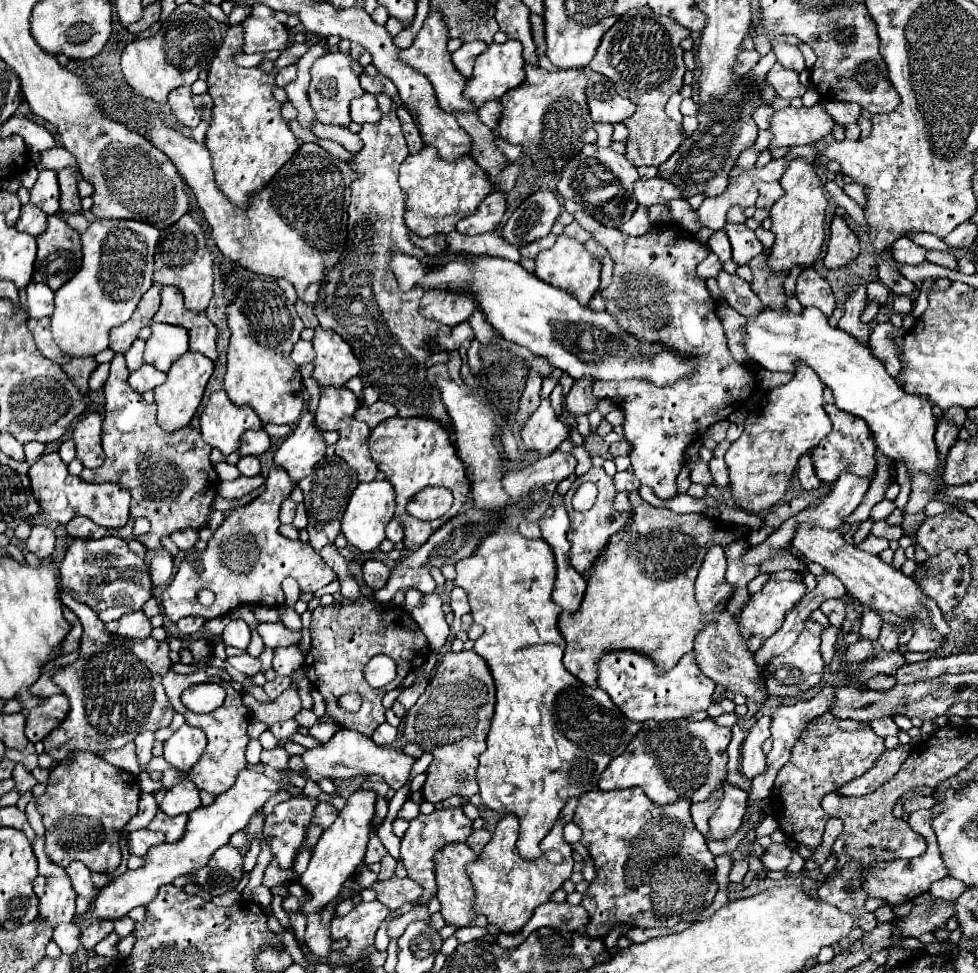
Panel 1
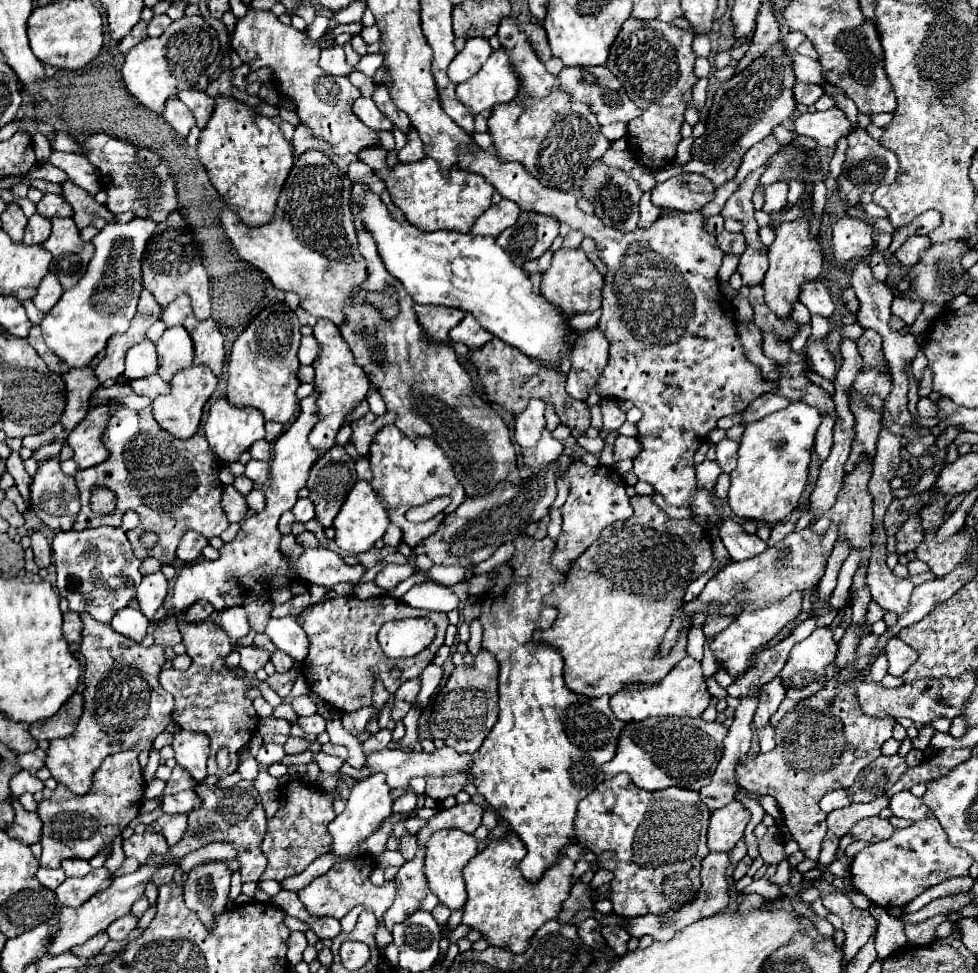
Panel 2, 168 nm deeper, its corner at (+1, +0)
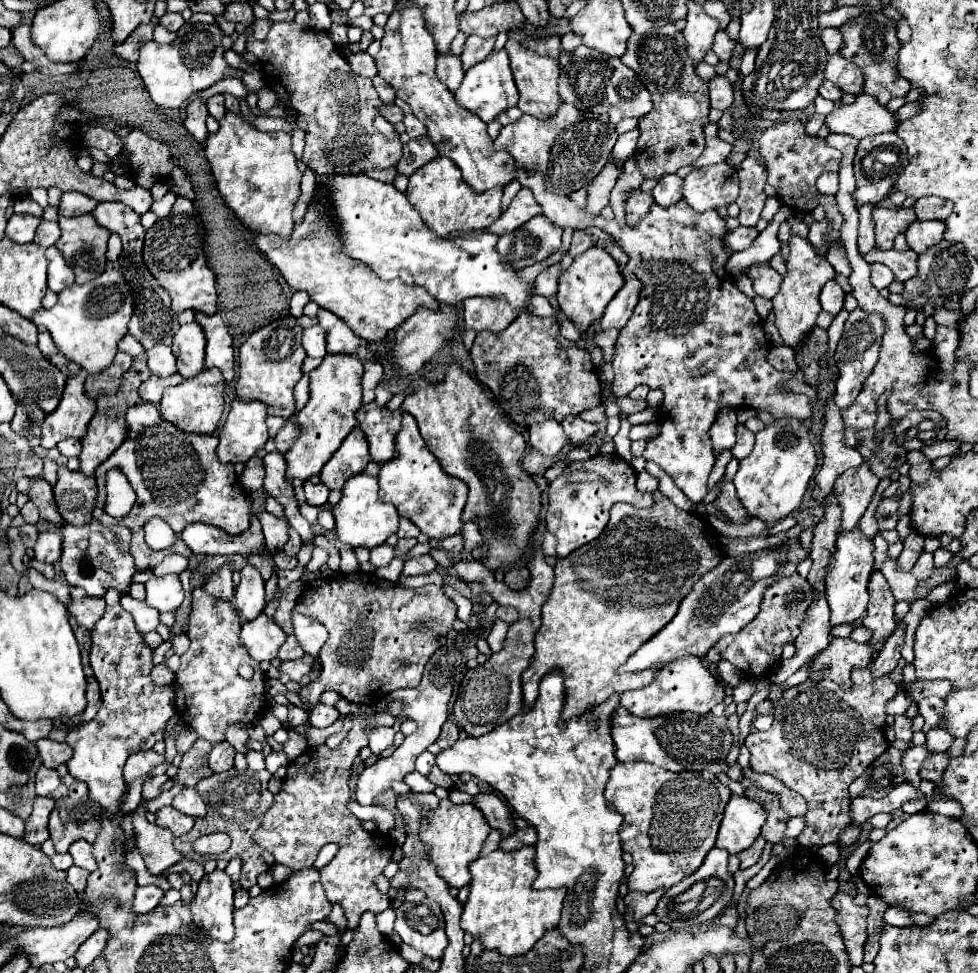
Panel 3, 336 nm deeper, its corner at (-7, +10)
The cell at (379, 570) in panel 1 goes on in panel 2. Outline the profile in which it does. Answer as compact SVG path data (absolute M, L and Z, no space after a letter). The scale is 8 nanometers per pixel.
M388 565L384 571L378 573L376 577L376 585L382 587L384 591L390 591L394 589L398 583L402 583L404 579L412 577L416 573L416 567L414 565Z

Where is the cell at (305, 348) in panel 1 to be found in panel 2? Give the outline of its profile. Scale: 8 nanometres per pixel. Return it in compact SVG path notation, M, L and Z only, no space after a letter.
M302 337L302 345L300 345L300 351L298 351L300 365L312 365L316 355L318 355L318 341L316 341L316 337Z

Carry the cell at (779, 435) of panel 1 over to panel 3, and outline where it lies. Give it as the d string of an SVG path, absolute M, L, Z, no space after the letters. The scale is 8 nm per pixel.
M780 417L756 433L754 449L740 461L740 469L732 483L736 485L738 499L748 517L758 517L772 525L800 507L816 465L818 459L810 437L810 427L798 417Z

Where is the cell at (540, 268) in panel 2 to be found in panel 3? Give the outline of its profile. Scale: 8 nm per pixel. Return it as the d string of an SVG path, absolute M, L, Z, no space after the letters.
M554 263L554 265L546 267L534 281L536 283L536 293L542 295L542 297L554 295L558 291L558 283L556 283L558 275L560 275L560 263Z

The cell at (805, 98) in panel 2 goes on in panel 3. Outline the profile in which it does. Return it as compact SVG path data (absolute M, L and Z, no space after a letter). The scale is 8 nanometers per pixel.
M824 81L822 85L820 85L820 91L818 91L824 99L830 99L830 101L838 101L840 99L840 89L832 83L832 81Z

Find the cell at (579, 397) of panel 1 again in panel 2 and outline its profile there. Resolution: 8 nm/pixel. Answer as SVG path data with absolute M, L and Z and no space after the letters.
M594 327L586 333L582 333L570 353L572 369L568 373L566 391L576 399L586 399L590 393L590 387L600 377L604 365L608 363L608 339L604 333Z

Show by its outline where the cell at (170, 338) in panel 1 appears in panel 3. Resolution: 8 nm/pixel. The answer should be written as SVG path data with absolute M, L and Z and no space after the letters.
M196 321L180 325L180 329L174 333L172 353L178 361L178 373L184 379L194 377L204 369L204 347L204 331L200 331L200 325Z

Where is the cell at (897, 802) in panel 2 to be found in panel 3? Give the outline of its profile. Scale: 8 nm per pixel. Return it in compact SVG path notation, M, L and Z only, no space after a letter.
M932 799L926 805L926 811L946 815L946 817L952 817L952 819L958 819L962 815L962 807L954 799Z

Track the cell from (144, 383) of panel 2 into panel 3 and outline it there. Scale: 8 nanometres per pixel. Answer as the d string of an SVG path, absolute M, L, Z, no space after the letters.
M176 373L176 375L170 375L170 377L150 375L150 377L140 385L138 393L140 393L140 397L142 397L144 401L158 405L160 399L162 399L162 391L164 391L166 387L170 387L170 385L178 385L178 383L182 383L182 381L184 381L184 379L182 379L178 373Z

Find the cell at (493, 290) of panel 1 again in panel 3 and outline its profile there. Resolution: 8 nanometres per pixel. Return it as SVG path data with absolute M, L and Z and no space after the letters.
M346 175L334 177L326 183L332 197L332 207L336 217L340 219L340 237L344 241L344 251L372 267L382 279L400 277L408 285L424 287L436 301L448 305L460 305L468 297L502 297L510 307L528 311L532 297L536 295L534 283L522 281L520 271L502 261L502 255L496 251L498 237L486 229L452 233L448 237L438 237L430 227L422 221L420 213L408 203L406 195L394 189L390 183L376 181L368 175Z

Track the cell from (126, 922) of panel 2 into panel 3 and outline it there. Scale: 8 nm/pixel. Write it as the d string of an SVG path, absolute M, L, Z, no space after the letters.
M148 885L148 887L138 887L136 889L136 897L134 897L134 903L132 903L132 913L134 915L144 915L144 913L150 913L158 901L162 899L164 891L156 885Z

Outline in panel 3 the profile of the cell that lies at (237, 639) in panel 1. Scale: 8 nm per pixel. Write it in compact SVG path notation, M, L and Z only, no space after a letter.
M246 563L240 571L240 585L236 587L234 607L244 621L250 621L262 613L264 605L264 579L256 567Z

